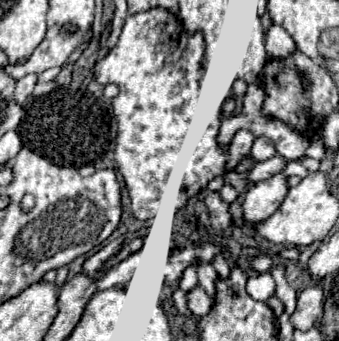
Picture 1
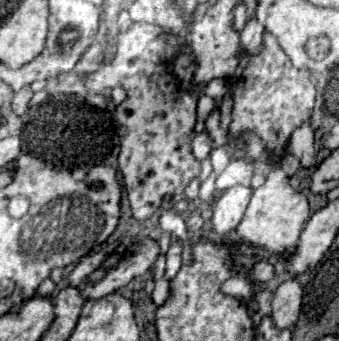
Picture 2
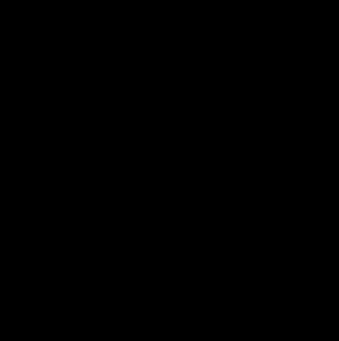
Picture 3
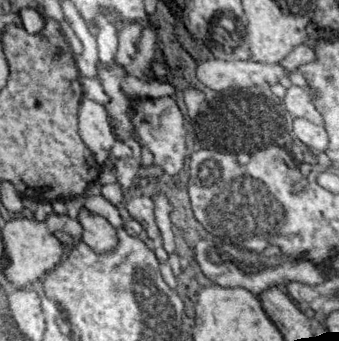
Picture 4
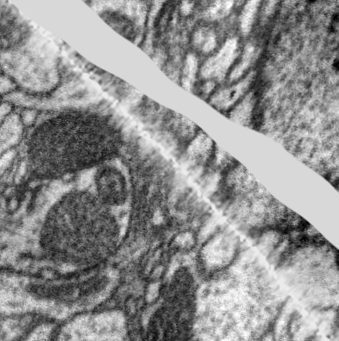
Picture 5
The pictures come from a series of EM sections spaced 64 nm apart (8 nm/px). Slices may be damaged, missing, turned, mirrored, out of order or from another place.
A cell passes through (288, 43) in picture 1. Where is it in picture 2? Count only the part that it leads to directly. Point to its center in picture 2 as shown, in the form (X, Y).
(251, 38)

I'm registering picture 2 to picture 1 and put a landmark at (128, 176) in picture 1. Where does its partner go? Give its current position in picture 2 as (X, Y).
(126, 181)

